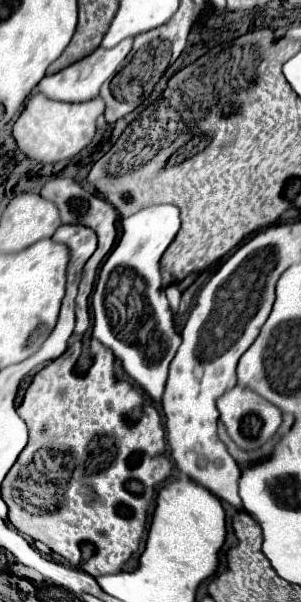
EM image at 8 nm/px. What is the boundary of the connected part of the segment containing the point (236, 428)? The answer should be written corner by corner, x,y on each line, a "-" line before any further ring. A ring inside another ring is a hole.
236,384
232,390
228,390
226,394
222,394
216,402
218,412
220,412
220,422
226,426
228,436
242,448
242,450
256,450
262,444
266,444
274,432
278,430
278,426
282,424
282,412
270,404
268,400
264,400
262,396
258,396
254,390

